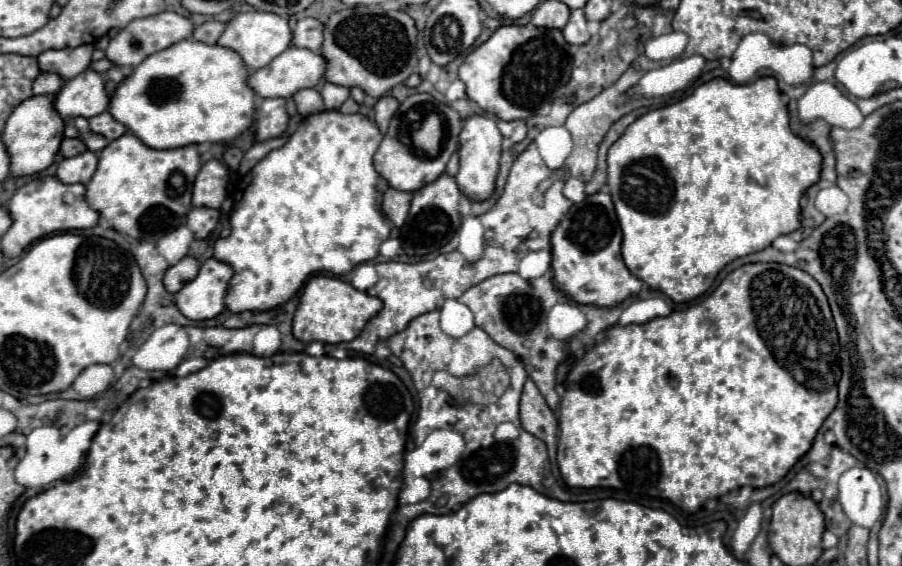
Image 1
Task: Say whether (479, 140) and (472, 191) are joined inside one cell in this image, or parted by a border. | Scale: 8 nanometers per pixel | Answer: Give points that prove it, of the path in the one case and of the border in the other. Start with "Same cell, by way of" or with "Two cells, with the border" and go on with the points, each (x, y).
Same cell, by way of (479, 187)

